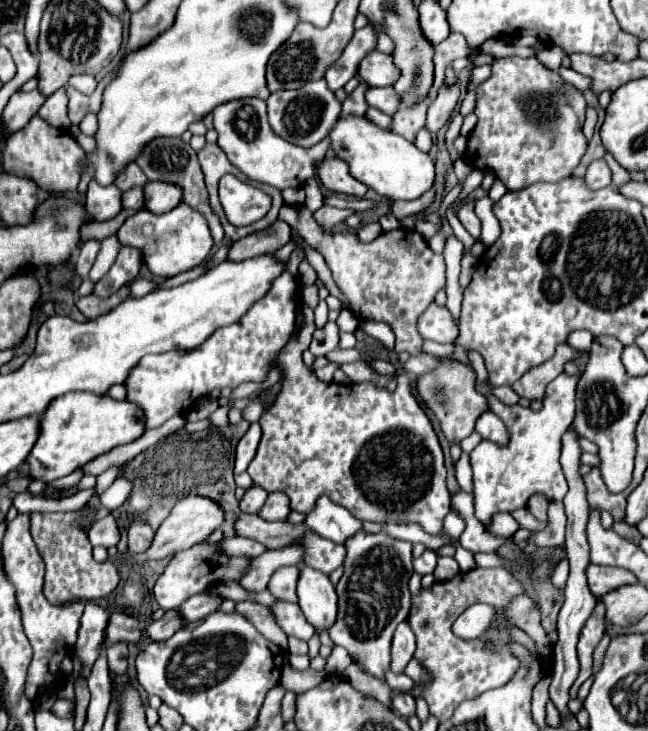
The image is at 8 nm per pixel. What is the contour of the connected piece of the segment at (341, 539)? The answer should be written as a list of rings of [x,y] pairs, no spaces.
[[[320,497],[316,501],[316,507],[306,515],[304,523],[320,537],[326,537],[340,545],[362,531],[362,521],[356,519],[348,509],[332,503],[328,497]]]

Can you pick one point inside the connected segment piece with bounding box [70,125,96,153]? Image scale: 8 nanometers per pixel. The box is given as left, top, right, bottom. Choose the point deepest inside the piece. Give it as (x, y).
(87, 143)

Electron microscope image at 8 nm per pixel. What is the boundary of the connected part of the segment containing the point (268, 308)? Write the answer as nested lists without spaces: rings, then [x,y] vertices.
[[[284,271],[272,281],[268,293],[258,299],[236,323],[218,327],[200,347],[192,351],[170,351],[142,357],[124,381],[126,401],[140,407],[142,423],[150,429],[160,427],[174,415],[186,413],[200,397],[210,395],[212,389],[232,389],[244,381],[264,381],[276,353],[284,347],[288,335],[292,333],[298,305],[296,277]]]

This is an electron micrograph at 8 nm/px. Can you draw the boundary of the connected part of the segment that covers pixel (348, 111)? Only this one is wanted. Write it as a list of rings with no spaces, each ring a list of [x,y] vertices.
[[[360,83],[348,97],[346,101],[342,103],[342,115],[340,117],[346,117],[346,115],[364,115],[368,105],[364,101],[364,91],[366,91],[366,83]]]

